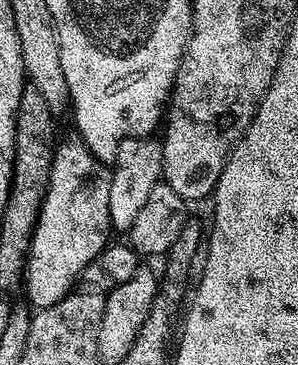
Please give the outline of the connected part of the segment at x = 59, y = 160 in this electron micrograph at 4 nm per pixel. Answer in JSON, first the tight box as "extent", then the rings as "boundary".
{"extent":[23,139,111,310],"boundary":[[[79,139],[65,141],[53,150],[51,175],[31,239],[25,266],[23,294],[34,310],[59,303],[74,288],[73,280],[110,244],[109,201],[111,173],[106,162],[95,159]]]}

